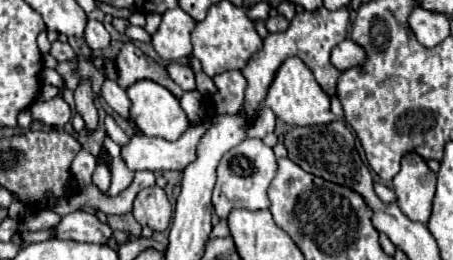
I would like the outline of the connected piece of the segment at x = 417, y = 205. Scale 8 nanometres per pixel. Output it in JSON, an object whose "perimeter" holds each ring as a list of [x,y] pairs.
{"perimeter":[[[405,154],[401,170],[393,178],[393,190],[397,194],[399,208],[415,222],[425,224],[431,216],[431,202],[435,196],[437,176],[427,162],[417,154]]]}

